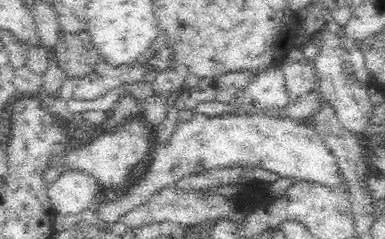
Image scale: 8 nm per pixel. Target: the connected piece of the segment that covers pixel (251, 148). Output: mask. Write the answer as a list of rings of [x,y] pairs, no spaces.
[[[198,112],[188,122],[179,120],[178,126],[167,143],[154,142],[151,163],[142,177],[132,184],[116,202],[104,201],[94,208],[99,219],[116,223],[122,214],[144,205],[162,188],[174,187],[184,176],[196,175],[210,169],[238,167],[264,168],[280,178],[296,178],[337,188],[346,193],[346,184],[338,168],[336,157],[313,128],[312,124],[298,124],[294,118],[277,119],[264,113],[224,114],[208,118]]]

